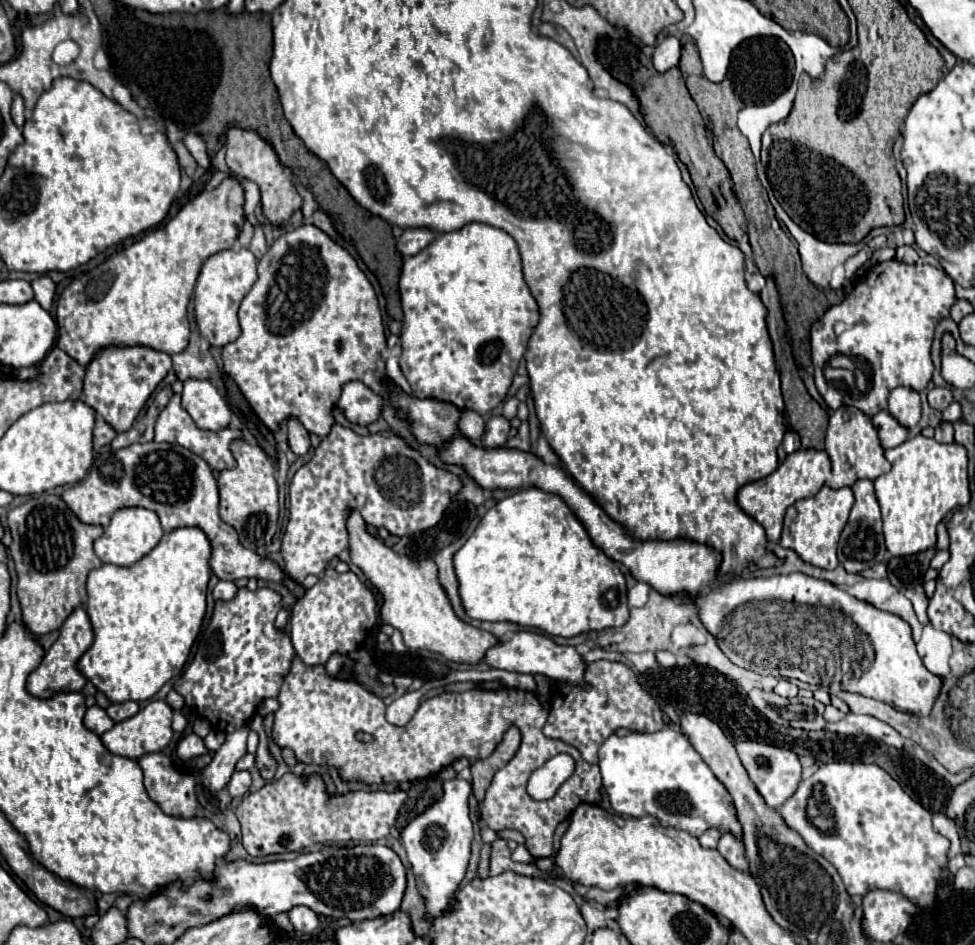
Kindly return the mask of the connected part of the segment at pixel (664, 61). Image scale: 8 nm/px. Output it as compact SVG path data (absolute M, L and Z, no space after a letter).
M666 37L662 43L658 43L654 47L652 63L654 63L656 71L664 73L664 71L676 67L678 61L680 61L680 41L678 41L678 37Z

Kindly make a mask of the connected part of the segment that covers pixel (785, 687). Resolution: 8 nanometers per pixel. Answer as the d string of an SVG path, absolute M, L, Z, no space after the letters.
M780 679L778 685L774 687L774 693L778 693L780 697L796 697L798 687L792 681L788 681L788 679Z

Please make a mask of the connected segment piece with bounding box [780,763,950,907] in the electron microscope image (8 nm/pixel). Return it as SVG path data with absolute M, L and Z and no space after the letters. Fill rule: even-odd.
M828 763L822 765L812 777L802 779L796 793L782 805L780 809L784 821L796 829L806 845L826 857L836 871L840 873L846 891L850 895L866 895L872 889L890 889L906 895L912 899L918 907L926 907L936 899L936 887L938 877L944 869L948 869L948 849L950 841L938 833L932 831L932 817L930 813L916 803L908 793L880 767L876 765L864 765L864 763ZM812 785L822 785L824 795L834 811L834 829L832 831L820 831L812 821L808 819L804 805L808 799L808 791L812 791Z

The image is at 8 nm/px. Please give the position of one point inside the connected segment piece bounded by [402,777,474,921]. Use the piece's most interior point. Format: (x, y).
(438, 841)

